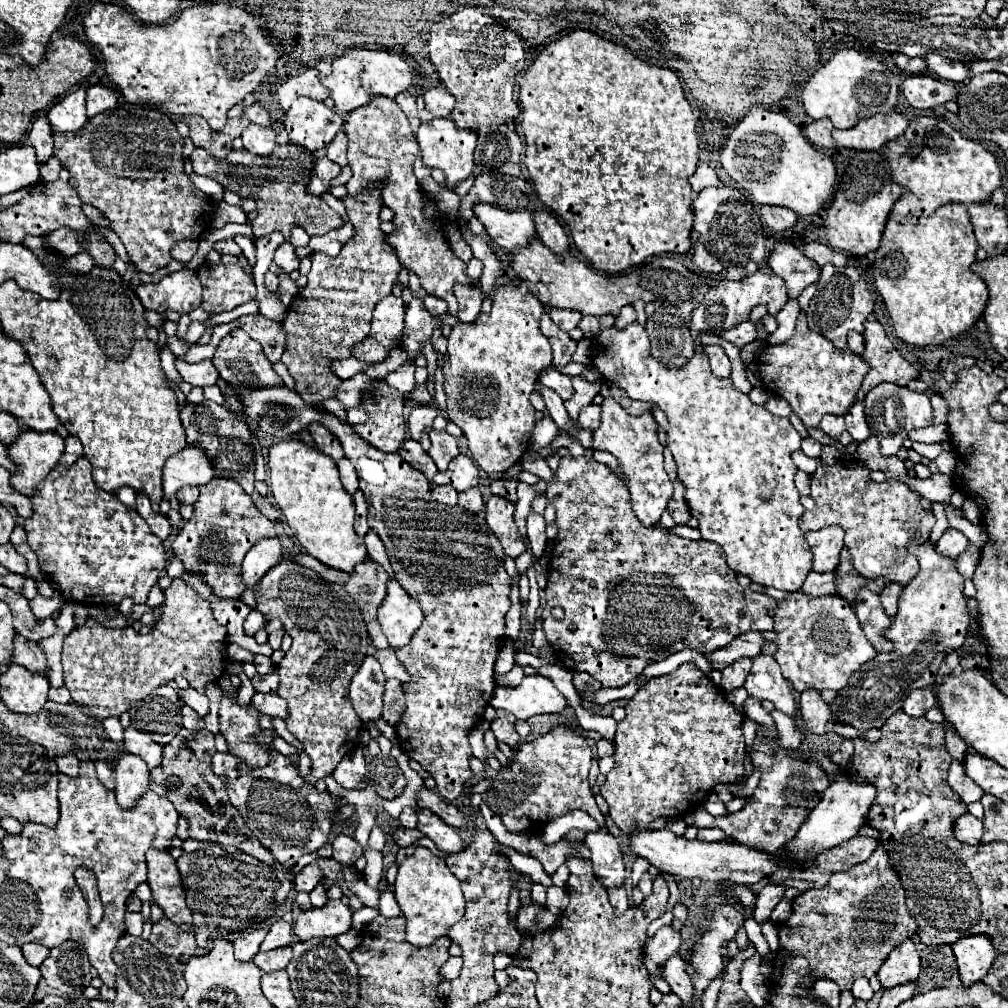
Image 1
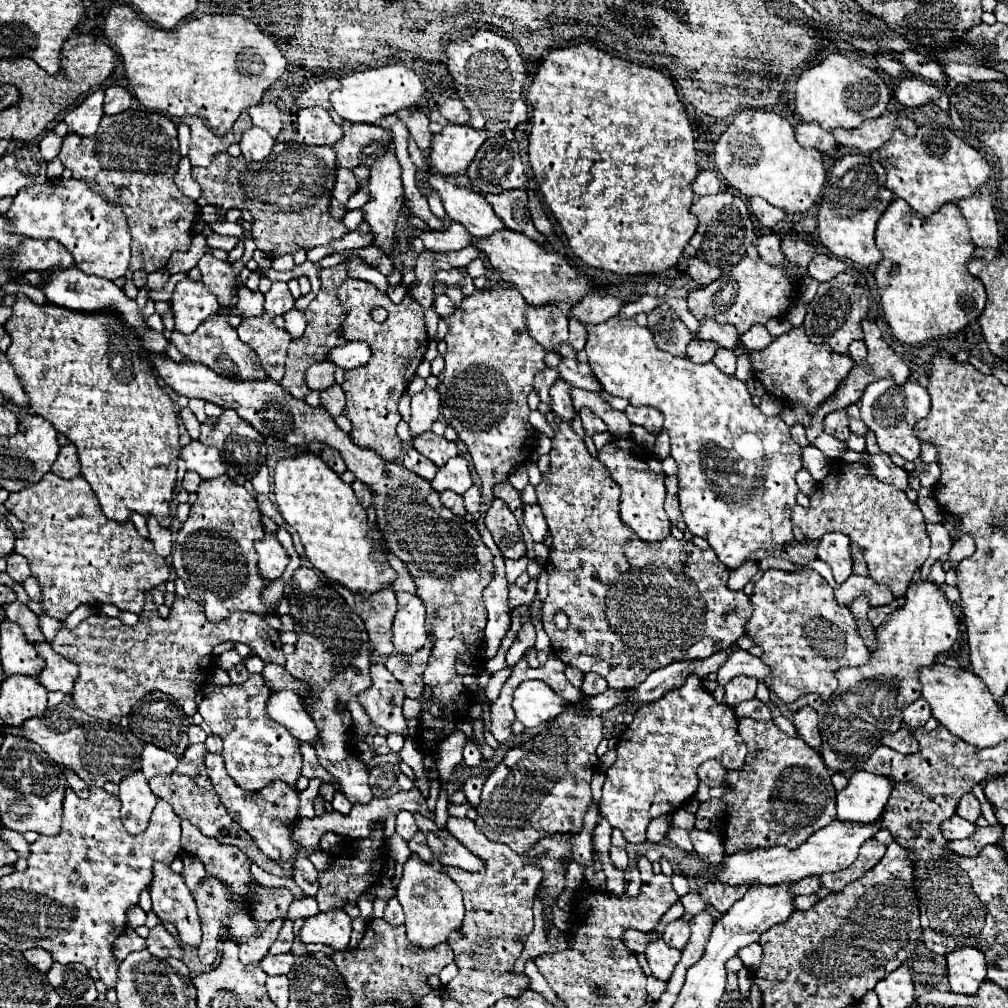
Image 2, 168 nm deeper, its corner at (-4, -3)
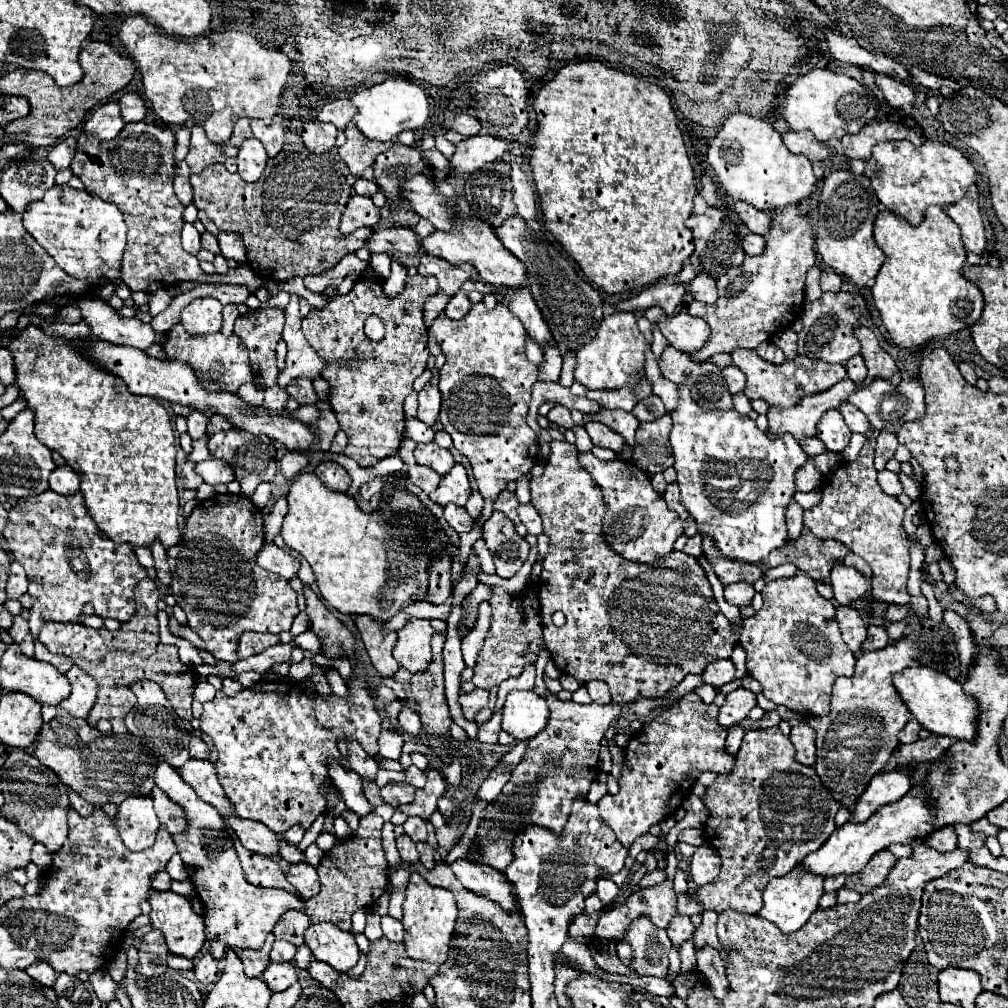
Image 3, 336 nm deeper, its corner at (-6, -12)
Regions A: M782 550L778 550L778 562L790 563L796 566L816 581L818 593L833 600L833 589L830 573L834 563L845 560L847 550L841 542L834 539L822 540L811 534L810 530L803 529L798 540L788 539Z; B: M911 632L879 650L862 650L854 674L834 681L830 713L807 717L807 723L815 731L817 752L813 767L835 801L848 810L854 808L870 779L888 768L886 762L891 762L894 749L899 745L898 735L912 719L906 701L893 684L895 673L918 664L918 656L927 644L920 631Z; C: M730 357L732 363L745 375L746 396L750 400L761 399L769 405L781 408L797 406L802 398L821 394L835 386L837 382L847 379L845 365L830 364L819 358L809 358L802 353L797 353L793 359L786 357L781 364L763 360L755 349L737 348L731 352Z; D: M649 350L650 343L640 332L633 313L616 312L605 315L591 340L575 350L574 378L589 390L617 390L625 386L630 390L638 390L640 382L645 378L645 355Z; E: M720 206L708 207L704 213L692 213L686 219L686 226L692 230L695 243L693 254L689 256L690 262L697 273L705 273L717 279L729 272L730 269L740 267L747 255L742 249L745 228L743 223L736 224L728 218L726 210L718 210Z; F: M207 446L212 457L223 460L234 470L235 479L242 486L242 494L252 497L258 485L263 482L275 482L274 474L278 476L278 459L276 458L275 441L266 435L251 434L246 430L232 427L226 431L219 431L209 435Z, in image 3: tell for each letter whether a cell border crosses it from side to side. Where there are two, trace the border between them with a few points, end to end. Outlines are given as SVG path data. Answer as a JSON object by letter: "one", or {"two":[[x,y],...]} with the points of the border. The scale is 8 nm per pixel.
{"A":"one","B":"one","C":"one","D":"one","E":"one","F":"one"}

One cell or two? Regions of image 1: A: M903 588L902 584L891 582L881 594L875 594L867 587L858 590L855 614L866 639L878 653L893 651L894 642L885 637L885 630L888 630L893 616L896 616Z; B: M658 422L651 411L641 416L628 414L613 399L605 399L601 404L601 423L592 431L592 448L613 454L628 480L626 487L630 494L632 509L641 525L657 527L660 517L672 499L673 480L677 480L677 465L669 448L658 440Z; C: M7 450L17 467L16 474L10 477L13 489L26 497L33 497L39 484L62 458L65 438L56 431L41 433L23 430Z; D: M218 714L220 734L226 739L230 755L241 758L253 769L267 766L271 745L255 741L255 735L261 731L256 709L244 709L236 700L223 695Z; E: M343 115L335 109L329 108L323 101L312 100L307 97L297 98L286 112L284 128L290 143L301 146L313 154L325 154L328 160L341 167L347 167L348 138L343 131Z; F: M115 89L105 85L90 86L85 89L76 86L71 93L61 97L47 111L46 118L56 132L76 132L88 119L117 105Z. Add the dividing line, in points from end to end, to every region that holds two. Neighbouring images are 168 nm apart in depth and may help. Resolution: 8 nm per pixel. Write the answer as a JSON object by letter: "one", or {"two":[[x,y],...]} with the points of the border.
{"A":{"two":[[879,594],[880,604],[884,611],[892,617]]},"B":{"two":[[663,448],[662,462],[667,476],[672,481]]},"C":"one","D":"one","E":{"two":[[342,129],[327,144],[323,151],[324,153]]},"F":{"two":[[85,89],[84,107],[88,118]]}}

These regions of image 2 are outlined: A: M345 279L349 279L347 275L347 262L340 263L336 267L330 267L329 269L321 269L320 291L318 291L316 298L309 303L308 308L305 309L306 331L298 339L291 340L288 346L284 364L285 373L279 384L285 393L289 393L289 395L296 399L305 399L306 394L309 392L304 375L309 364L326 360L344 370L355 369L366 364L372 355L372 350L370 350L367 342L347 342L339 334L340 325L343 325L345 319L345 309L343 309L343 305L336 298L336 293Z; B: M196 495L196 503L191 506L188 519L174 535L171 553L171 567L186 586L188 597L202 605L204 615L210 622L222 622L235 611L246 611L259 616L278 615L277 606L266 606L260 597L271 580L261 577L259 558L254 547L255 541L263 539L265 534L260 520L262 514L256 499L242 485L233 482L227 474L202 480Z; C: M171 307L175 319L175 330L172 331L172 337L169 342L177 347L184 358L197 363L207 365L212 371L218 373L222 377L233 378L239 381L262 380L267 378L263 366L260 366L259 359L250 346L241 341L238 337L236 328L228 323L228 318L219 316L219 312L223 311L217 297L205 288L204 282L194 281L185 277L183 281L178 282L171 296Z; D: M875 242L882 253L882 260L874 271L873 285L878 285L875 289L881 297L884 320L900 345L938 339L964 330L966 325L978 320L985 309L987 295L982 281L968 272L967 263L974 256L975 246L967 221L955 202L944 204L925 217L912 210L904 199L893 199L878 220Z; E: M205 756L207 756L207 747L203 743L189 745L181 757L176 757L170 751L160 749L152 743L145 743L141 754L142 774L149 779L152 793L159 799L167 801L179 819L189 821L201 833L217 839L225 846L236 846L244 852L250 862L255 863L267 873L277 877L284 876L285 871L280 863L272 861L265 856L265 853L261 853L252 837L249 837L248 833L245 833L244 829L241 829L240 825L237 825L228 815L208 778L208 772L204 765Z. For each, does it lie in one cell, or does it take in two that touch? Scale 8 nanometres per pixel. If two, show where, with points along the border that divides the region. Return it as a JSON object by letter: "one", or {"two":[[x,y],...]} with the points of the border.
{"A":{"two":[[346,341],[344,344],[337,344],[333,347],[324,356],[325,359]]},"B":"one","C":{"two":[[218,314],[208,316],[188,334],[175,330]]},"D":"one","E":{"two":[[179,757],[174,772],[166,775],[155,775],[149,780]]}}

